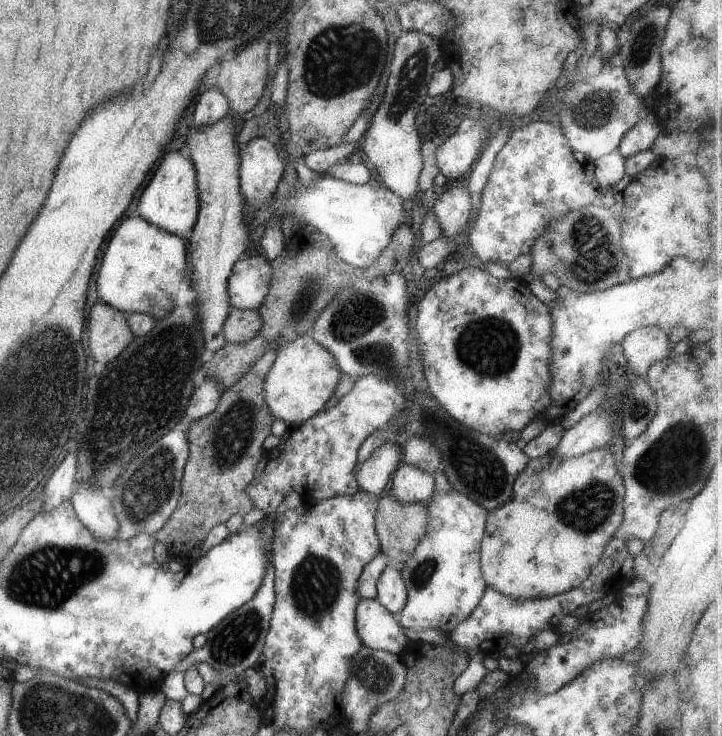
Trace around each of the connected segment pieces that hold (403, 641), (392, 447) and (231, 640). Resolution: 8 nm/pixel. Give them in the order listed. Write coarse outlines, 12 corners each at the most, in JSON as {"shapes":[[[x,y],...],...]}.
{"shapes":[[[362,598],[355,626],[362,645],[402,655],[411,642],[397,617]],[[388,442],[355,467],[358,488],[388,491],[402,452]],[[272,558],[256,595],[207,634],[164,678],[166,700],[182,702],[188,666],[215,672],[255,667],[274,612]]]}

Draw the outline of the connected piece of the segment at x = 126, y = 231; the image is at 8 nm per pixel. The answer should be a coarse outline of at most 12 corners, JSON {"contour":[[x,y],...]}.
{"contour":[[134,216],[106,244],[98,301],[160,320],[187,248]]}

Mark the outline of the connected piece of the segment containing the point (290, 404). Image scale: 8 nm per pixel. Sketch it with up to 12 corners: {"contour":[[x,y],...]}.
{"contour":[[310,332],[276,350],[266,406],[295,427],[321,412],[342,372]]}

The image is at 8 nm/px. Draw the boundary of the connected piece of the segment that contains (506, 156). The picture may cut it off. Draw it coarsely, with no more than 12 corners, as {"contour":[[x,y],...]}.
{"contour":[[550,122],[518,128],[470,224],[474,254],[512,262],[599,198]]}

